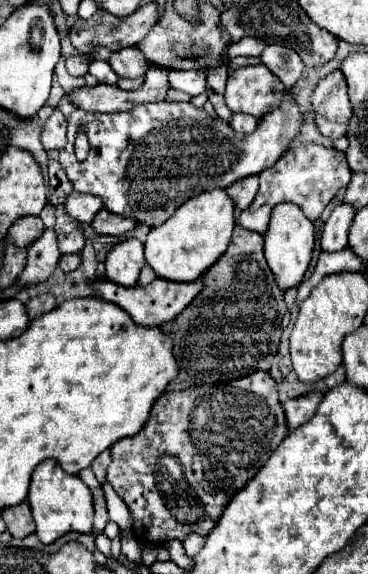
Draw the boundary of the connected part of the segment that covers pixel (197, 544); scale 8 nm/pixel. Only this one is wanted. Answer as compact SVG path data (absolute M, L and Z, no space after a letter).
M189 534L185 540L183 540L183 548L187 550L187 554L193 558L205 544L205 538L203 536L197 536L197 534Z

